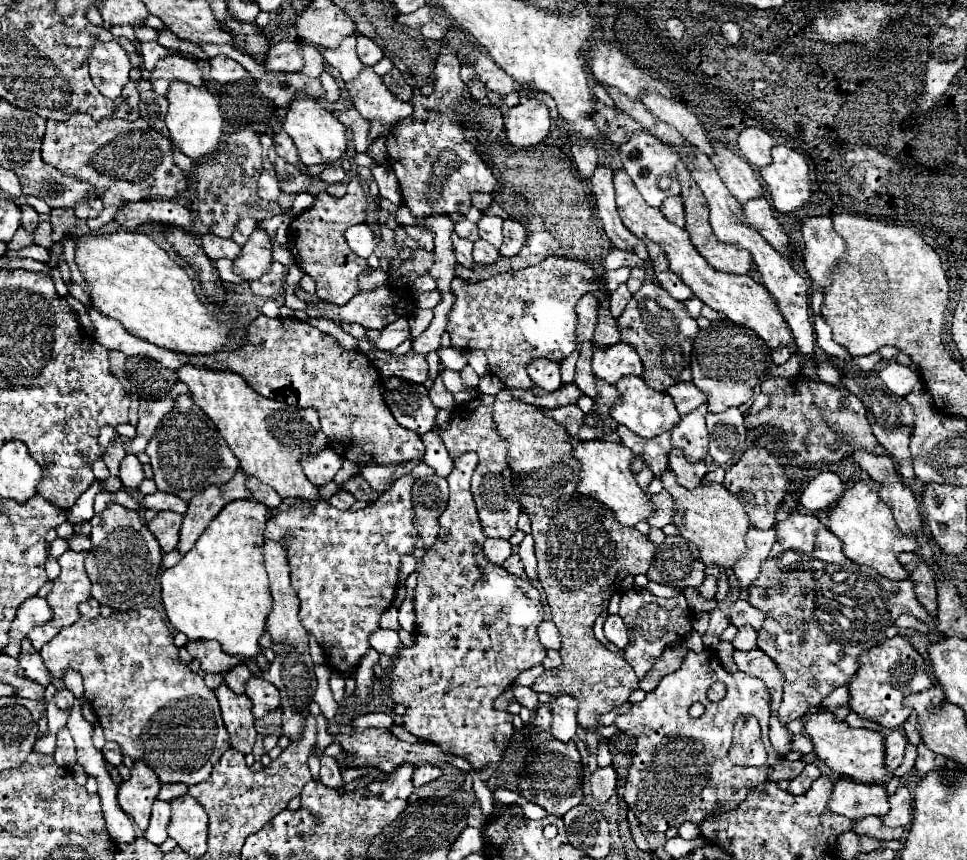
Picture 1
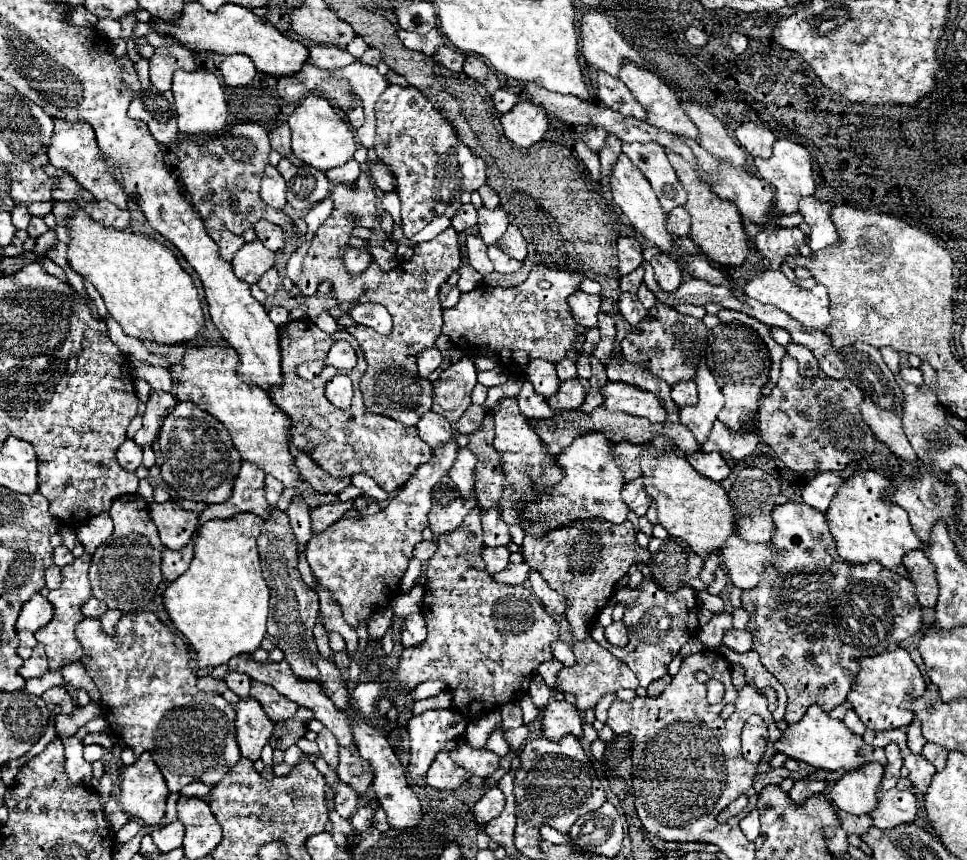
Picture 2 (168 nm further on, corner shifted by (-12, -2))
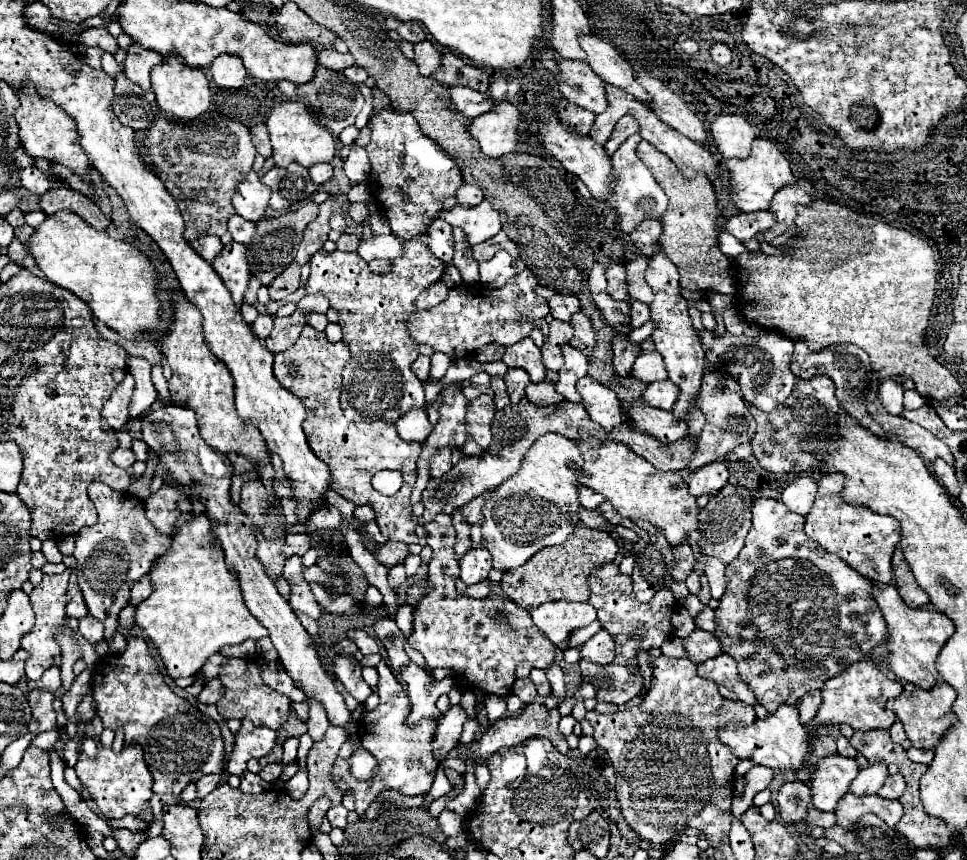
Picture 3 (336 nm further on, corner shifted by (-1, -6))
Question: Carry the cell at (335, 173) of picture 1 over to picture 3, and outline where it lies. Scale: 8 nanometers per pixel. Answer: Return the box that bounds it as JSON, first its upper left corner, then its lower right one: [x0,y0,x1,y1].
[309,164,333,184]

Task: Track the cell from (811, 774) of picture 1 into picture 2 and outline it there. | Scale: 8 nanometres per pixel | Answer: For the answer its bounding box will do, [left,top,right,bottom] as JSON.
[788,780,826,806]

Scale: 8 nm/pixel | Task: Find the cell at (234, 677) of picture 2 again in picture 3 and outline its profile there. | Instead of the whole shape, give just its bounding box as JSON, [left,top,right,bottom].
[197,678,225,704]

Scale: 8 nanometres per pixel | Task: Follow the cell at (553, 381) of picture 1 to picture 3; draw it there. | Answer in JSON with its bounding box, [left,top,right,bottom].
[505,368,531,404]

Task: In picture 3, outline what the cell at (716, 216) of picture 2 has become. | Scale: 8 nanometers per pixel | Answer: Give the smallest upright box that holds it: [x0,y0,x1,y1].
[637,140,735,296]

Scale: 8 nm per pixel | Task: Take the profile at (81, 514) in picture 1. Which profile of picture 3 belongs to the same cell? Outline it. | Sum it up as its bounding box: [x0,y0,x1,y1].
[21,570,69,680]

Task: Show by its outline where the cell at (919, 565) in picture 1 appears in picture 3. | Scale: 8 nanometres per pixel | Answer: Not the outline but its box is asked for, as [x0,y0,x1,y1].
[893,548,931,608]

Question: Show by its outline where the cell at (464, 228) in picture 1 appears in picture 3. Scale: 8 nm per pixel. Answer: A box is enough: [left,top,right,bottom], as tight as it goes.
[427,220,453,264]

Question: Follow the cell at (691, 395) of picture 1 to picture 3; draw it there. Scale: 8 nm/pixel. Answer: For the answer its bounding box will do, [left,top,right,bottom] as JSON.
[643,380,679,410]

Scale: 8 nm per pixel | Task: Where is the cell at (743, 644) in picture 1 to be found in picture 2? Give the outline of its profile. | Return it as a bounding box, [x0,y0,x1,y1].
[722,628,752,652]

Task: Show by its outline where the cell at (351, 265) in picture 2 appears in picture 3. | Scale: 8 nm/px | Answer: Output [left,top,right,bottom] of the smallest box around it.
[295,234,445,422]

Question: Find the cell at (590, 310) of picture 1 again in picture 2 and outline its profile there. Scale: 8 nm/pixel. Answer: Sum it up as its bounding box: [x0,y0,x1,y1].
[568,292,600,328]

